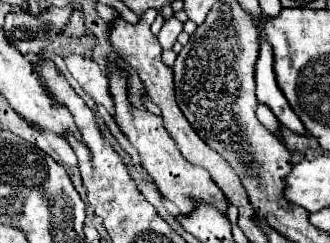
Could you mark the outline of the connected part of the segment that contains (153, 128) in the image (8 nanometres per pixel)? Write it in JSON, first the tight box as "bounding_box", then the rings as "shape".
{"bounding_box":[110,67,228,215],"shape":[[[112,67],[110,69],[110,95],[116,107],[116,123],[122,129],[122,133],[128,137],[128,141],[138,149],[140,161],[146,167],[152,181],[158,185],[160,193],[168,201],[172,201],[182,215],[188,215],[200,203],[210,203],[212,207],[218,207],[218,211],[226,213],[228,201],[222,195],[222,191],[218,191],[216,183],[210,179],[210,173],[204,167],[192,165],[190,161],[184,159],[184,155],[178,151],[178,145],[174,143],[172,135],[166,131],[164,121],[160,117],[148,111],[136,111],[130,107],[126,99],[126,83],[128,83],[126,73],[120,71],[118,67]]]}

